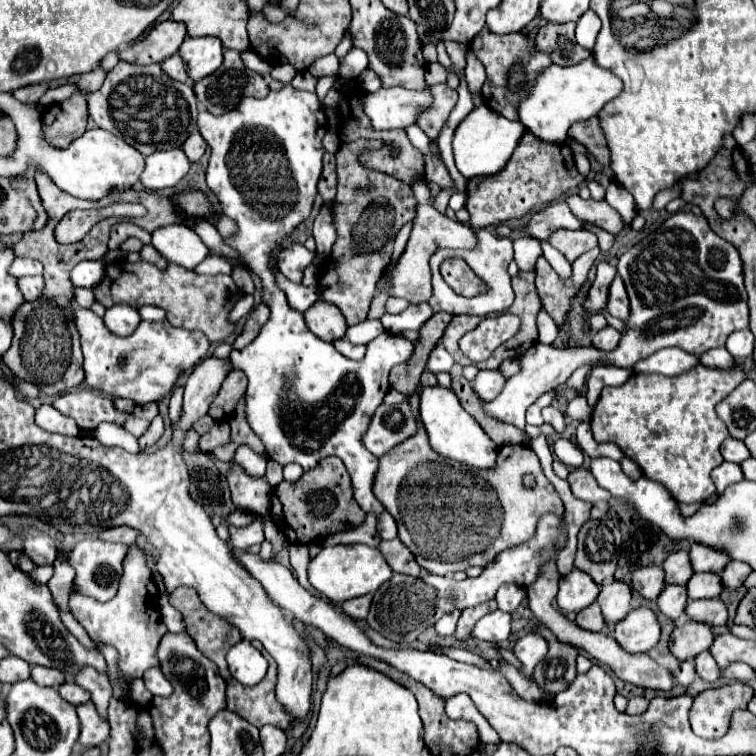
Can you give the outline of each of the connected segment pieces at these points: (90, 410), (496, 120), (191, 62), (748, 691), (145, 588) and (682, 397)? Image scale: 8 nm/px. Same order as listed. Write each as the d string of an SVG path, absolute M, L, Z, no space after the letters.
M91 390L61 394L53 402L53 406L61 414L73 418L81 430L95 430L101 422L113 422L123 426L129 418L127 412L119 412L115 408L113 400L103 398Z
M485 104L475 108L455 130L453 136L453 154L455 154L455 164L457 170L465 176L465 178L473 178L473 176L485 176L485 174L495 174L499 172L509 156L513 154L515 146L519 144L521 136L523 136L525 126L521 122L515 120L507 120L501 114L493 112L491 108L487 108Z
M187 36L179 48L179 54L193 82L213 74L223 64L221 40L213 36L201 36L201 38Z
M743 682L701 692L695 696L689 714L693 732L701 738L717 738L725 734L725 728L729 726L729 712L733 712L733 708L747 708L747 700L751 700L753 694L753 688Z
M139 554L139 560L133 558L125 562L123 584L119 584L117 594L109 602L97 602L91 596L85 596L77 592L77 586L73 584L69 608L95 644L107 644L117 650L117 668L121 674L129 678L141 678L147 668L159 666L157 646L167 632L167 626L161 620L157 598L159 590L151 578L149 568L145 568L143 554Z
M697 364L689 372L671 378L661 374L633 374L623 386L603 388L591 416L593 436L597 442L615 442L627 458L639 464L645 478L663 484L679 504L705 502L709 496L715 494L711 470L723 462L719 446L729 436L727 426L715 412L715 406L745 378L747 374L739 364L733 364L725 370Z

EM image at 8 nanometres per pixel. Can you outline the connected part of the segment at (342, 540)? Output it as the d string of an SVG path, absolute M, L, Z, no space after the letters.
M373 513L366 515L365 522L347 532L340 532L333 536L329 536L324 540L324 545L363 543L368 546L377 548L381 538L377 532L377 517Z

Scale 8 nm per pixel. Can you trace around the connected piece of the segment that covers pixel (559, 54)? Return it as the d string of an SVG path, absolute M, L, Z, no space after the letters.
M549 22L539 28L535 42L537 48L541 48L541 52L547 52L553 64L559 66L573 66L591 56L591 52L579 46L575 40L575 22Z

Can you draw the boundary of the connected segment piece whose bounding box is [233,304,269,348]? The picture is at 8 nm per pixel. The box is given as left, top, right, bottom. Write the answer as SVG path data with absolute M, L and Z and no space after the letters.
M265 304L255 306L253 312L249 314L245 326L243 326L243 332L241 332L241 334L237 336L237 340L233 342L233 348L245 348L247 344L251 344L251 342L257 338L261 326L263 326L267 320L269 320L269 308L267 308Z

